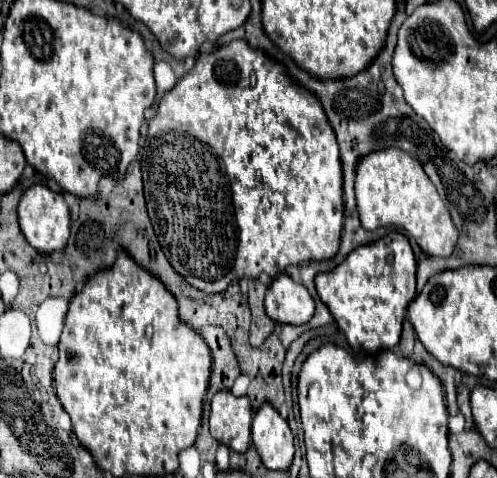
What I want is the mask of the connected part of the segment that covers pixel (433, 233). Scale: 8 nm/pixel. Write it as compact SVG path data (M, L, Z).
M389 147L363 157L357 165L355 193L359 219L365 229L373 231L385 225L395 225L405 229L419 243L419 247L433 257L449 257L453 253L457 229L451 215L421 163L407 151Z

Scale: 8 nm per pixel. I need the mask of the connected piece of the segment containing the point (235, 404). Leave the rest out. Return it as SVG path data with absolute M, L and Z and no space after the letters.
M221 391L211 401L209 429L211 435L235 449L245 453L251 443L251 419L253 409L249 397L235 397L231 391Z

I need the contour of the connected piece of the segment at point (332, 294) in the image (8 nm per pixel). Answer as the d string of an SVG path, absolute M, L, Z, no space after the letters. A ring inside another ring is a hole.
M389 233L387 237L383 237L375 243L353 249L353 253L349 253L349 257L337 269L317 275L315 287L317 287L317 293L321 295L323 303L329 307L331 315L335 317L339 329L345 333L347 341L353 347L357 345L369 353L395 349L401 339L403 311L415 297L415 257L413 257L409 239L403 233Z

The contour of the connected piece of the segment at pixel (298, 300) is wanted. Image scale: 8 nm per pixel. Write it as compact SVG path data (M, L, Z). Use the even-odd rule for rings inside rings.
M281 273L267 289L265 311L277 323L303 325L313 317L315 303L305 285L295 283L287 273Z

